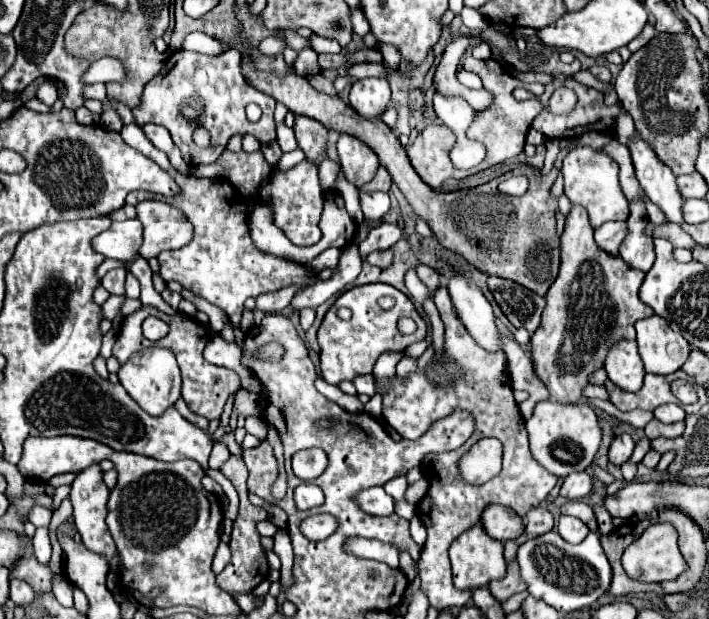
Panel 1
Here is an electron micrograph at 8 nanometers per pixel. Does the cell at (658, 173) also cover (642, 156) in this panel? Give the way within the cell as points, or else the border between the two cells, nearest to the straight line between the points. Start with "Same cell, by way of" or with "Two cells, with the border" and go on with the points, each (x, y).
Same cell, by way of (652, 164)

